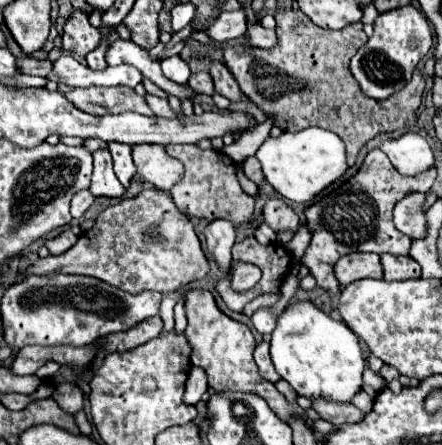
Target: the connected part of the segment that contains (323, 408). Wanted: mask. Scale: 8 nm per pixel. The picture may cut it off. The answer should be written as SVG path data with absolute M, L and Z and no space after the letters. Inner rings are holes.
M318 400L318 404L312 404L312 408L328 422L340 426L340 424L356 424L364 420L364 412L358 410L354 404L330 404L330 400Z

